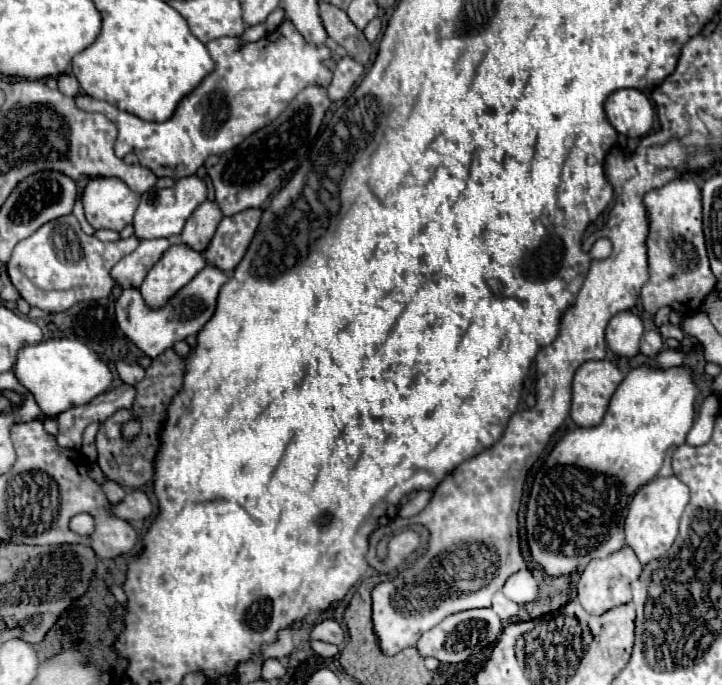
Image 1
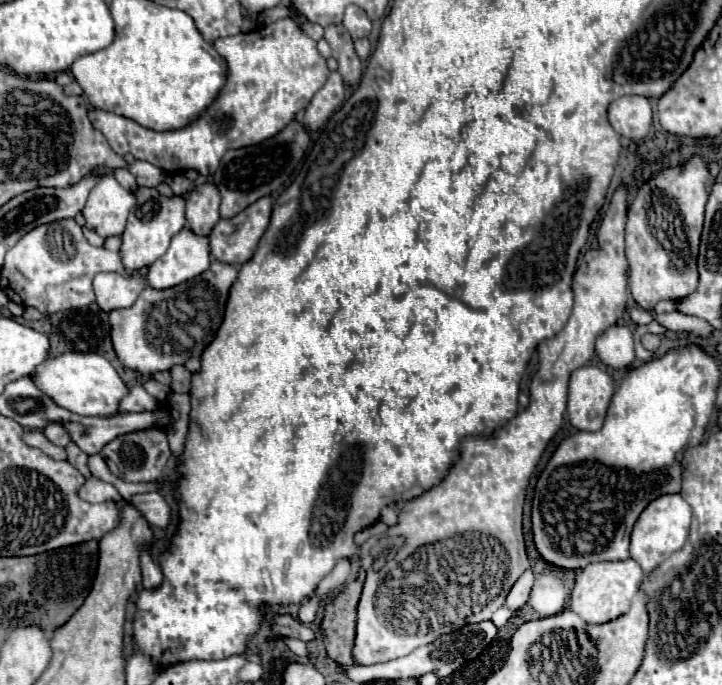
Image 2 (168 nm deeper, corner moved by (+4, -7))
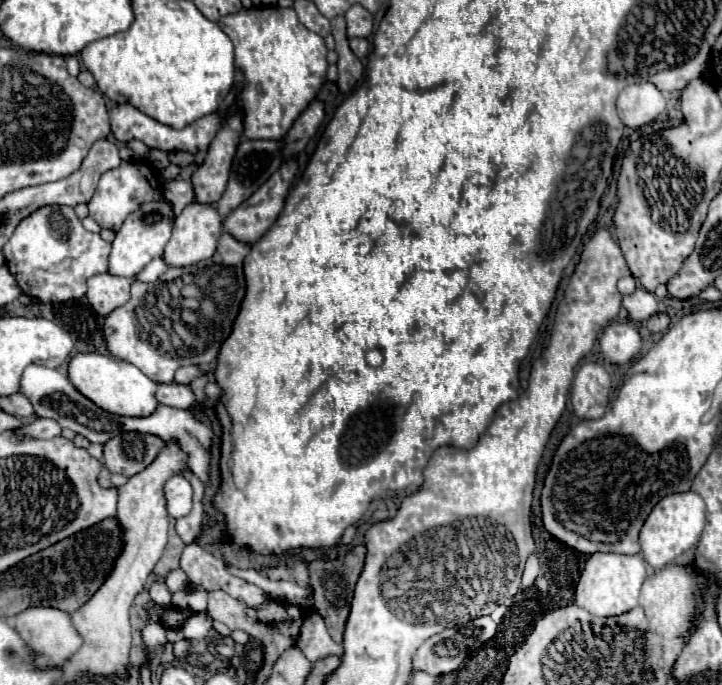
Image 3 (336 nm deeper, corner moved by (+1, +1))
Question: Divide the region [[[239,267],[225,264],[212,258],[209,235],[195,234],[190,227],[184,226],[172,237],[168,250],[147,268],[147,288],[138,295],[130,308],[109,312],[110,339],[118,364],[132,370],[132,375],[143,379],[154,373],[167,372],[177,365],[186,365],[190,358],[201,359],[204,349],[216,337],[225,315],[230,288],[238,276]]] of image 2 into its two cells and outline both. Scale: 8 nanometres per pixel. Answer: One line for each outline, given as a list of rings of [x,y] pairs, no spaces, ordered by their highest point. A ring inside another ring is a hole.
[[[184,226],[172,237],[168,250],[147,268],[147,286],[165,290],[208,270],[211,263],[209,235],[195,234]]]
[[[212,258],[208,270],[182,284],[156,290],[151,286],[144,288],[138,299],[130,308],[116,309],[109,312],[110,339],[118,364],[122,368],[132,370],[132,375],[143,379],[152,377],[154,373],[167,372],[177,365],[186,365],[190,358],[201,359],[204,349],[216,337],[225,315],[230,288],[238,276],[239,267],[235,264],[225,264],[217,258]]]

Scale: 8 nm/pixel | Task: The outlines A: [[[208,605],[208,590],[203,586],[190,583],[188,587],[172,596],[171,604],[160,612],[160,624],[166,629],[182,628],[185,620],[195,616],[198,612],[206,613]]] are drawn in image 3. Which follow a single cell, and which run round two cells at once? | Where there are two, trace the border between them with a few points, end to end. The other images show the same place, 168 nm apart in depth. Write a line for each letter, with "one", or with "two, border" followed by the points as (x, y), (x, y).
A: two, border (171, 604), (176, 604), (179, 607), (190, 607), (198, 611)

